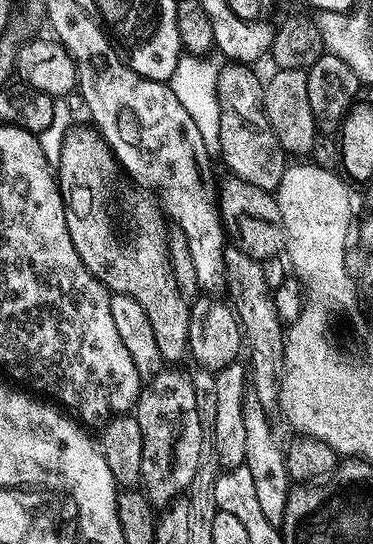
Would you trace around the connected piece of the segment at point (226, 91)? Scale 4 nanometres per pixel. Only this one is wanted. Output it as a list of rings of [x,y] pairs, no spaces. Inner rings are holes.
[[[229,62],[218,74],[219,139],[222,147],[220,159],[230,168],[236,179],[247,182],[263,192],[276,193],[287,167],[287,153],[279,146],[271,130],[271,122],[265,120],[262,104],[263,84],[244,65]]]

